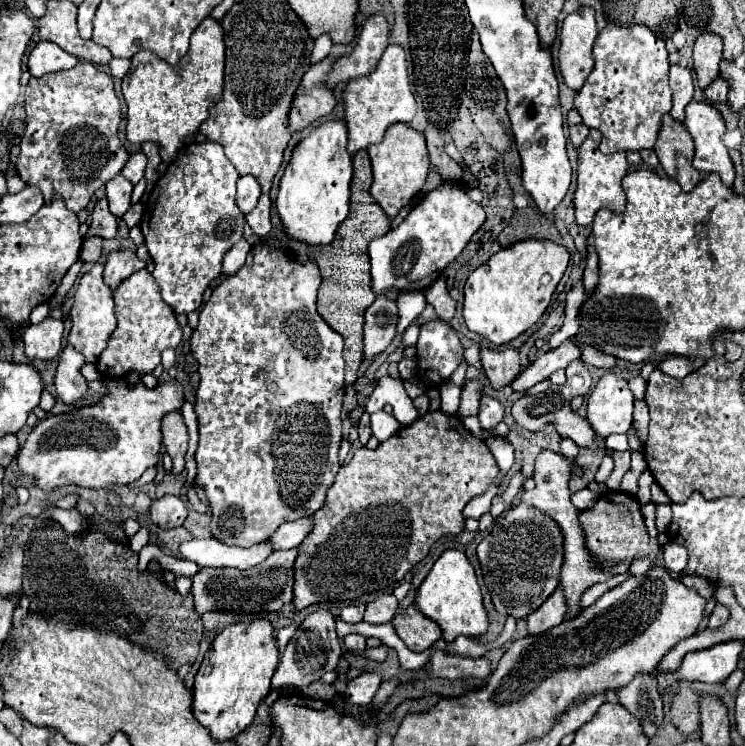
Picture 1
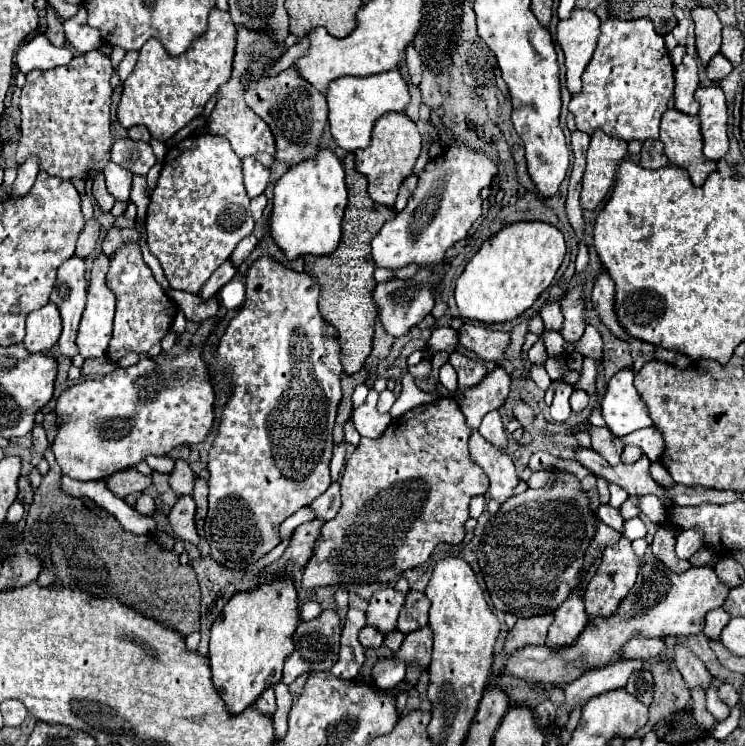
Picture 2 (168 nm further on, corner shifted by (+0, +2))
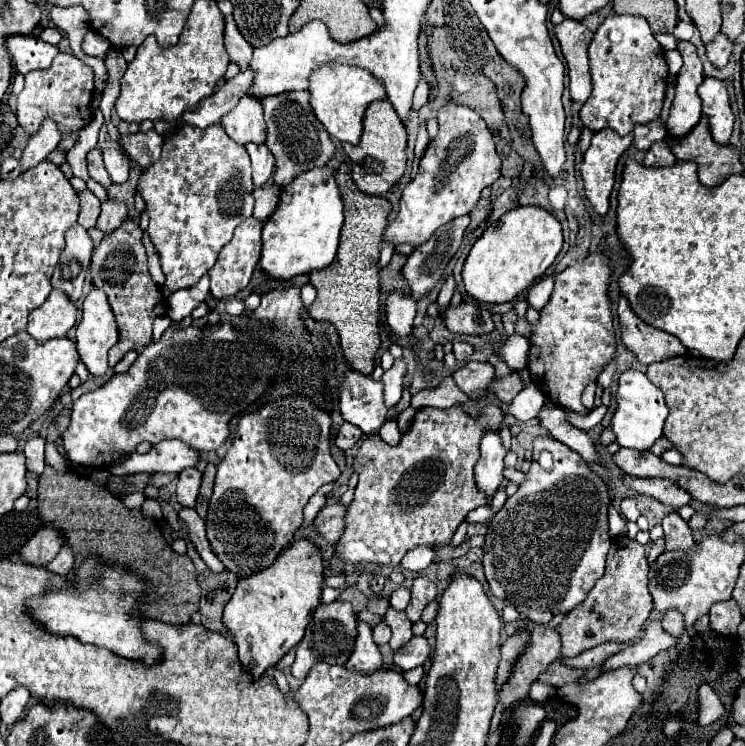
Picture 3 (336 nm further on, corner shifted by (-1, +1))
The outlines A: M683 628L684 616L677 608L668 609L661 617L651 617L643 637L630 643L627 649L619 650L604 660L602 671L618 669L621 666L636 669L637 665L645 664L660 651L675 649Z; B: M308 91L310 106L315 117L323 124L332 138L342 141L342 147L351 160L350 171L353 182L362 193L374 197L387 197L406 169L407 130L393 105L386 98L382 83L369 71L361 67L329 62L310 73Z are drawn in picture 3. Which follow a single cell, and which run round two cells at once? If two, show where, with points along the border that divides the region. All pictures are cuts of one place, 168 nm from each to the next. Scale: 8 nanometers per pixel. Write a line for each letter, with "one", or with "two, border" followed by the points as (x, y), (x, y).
A: two, border (661, 617), (661, 625), (664, 629), (678, 639)
B: two, border (386, 98), (374, 100), (364, 110), (360, 139), (355, 144), (343, 143)

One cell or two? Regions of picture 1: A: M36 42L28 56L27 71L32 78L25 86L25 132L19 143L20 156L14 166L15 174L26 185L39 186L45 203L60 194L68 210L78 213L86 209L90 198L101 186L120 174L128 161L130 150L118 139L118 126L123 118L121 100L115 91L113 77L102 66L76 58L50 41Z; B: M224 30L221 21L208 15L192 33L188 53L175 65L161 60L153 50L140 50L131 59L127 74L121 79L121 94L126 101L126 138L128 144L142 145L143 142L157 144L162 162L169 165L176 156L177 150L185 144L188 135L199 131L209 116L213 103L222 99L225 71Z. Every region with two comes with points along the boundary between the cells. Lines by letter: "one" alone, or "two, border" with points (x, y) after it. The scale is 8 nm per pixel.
A: two, border (79, 59), (72, 67), (51, 71), (39, 77), (32, 77)
B: one

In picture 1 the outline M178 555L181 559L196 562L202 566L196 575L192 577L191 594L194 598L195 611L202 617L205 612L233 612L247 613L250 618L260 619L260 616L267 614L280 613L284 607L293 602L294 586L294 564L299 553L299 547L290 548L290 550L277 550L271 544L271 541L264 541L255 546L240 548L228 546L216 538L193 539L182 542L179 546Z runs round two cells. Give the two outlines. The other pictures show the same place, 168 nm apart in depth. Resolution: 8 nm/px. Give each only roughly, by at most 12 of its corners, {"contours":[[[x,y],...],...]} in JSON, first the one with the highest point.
{"contours":[[[216,538],[182,542],[181,559],[248,570],[267,561],[271,541],[240,548]],[[299,547],[248,570],[203,567],[195,611],[280,613]]]}

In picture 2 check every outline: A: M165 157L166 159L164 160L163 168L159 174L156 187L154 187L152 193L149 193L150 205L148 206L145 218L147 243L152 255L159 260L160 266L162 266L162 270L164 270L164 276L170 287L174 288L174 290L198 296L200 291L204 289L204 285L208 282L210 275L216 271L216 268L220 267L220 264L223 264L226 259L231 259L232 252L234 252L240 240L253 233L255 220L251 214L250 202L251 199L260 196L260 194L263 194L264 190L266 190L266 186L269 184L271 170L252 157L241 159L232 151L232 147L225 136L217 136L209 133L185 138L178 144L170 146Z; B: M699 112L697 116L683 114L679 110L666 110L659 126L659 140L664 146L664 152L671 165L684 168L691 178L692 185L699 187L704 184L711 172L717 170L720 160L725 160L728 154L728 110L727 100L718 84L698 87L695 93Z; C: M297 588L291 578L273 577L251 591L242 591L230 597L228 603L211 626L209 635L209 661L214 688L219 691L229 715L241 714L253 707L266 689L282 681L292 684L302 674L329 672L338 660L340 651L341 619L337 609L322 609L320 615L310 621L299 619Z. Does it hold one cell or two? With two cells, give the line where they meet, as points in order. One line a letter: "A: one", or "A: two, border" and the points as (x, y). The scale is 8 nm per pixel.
A: two, border (243, 159), (241, 163), (242, 182), (245, 192), (250, 199)
B: two, border (698, 115), (703, 155), (716, 163)
C: two, border (301, 621), (295, 627), (292, 634), (294, 647), (283, 662), (281, 680)

